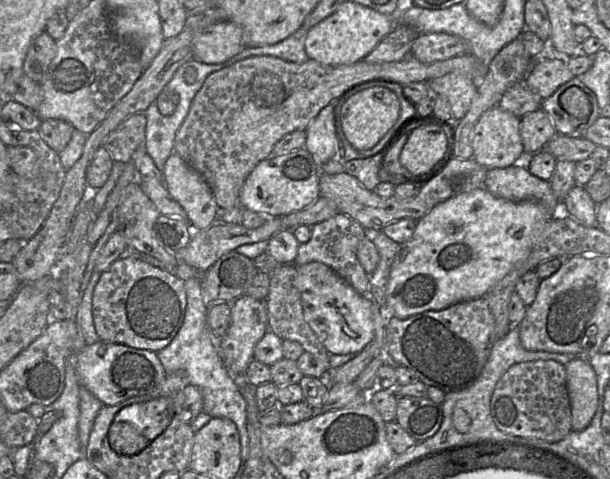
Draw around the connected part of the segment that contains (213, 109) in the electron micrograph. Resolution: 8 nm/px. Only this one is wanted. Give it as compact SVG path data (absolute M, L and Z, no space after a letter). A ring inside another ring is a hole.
M470 53L454 56L433 63L422 63L411 55L394 62L368 63L360 60L349 65L330 66L315 60L304 63L288 62L270 55L247 57L232 65L212 72L195 95L189 113L176 133L174 152L198 171L210 186L220 209L230 209L239 203L242 186L262 160L271 156L275 144L286 134L305 130L313 118L333 100L337 100L348 89L361 81L386 79L400 85L411 82L427 82L448 73L466 74L476 86L488 72Z

